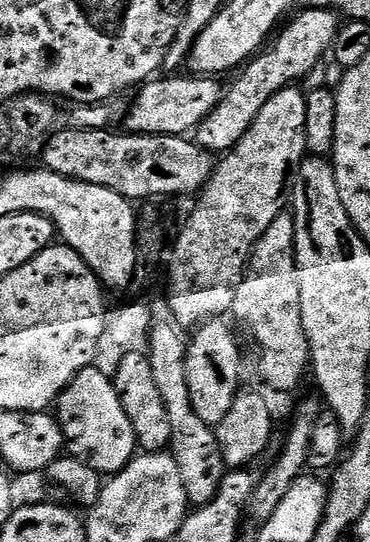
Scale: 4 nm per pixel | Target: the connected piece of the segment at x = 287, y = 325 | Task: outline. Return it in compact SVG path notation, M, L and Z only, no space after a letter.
M282 211L263 231L263 235L253 248L253 256L249 259L245 275L237 284L235 299L231 310L232 316L241 320L241 325L257 340L261 353L261 377L273 389L293 389L310 368L309 344L307 335L303 331L303 315L299 307L299 275L297 274L297 256L295 255L295 223L293 214Z

